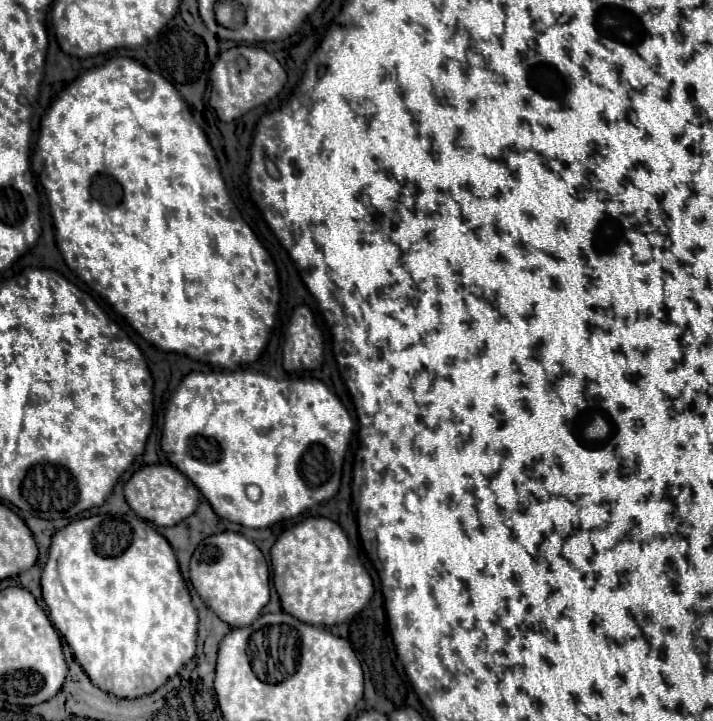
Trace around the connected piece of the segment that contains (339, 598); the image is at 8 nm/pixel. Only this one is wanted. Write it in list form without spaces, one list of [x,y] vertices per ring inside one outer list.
[[[304,518],[292,528],[284,530],[276,544],[270,550],[272,558],[272,570],[274,570],[274,588],[280,596],[282,610],[296,616],[302,622],[314,624],[314,626],[334,626],[342,624],[354,614],[358,614],[374,593],[373,581],[370,574],[364,570],[358,552],[350,546],[344,530],[332,522],[330,518]]]

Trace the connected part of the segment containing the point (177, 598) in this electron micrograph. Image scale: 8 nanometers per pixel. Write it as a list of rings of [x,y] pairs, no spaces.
[[[96,514],[96,516],[88,516],[88,518],[80,518],[80,520],[74,520],[70,522],[68,526],[64,526],[62,530],[58,530],[52,538],[52,546],[50,546],[50,556],[48,556],[48,562],[42,570],[42,594],[44,594],[44,602],[48,606],[48,614],[50,614],[50,620],[52,624],[60,630],[60,634],[64,636],[64,640],[68,642],[68,646],[72,648],[76,660],[80,662],[80,666],[84,668],[84,672],[90,676],[90,680],[118,696],[118,698],[138,698],[138,696],[144,696],[144,694],[152,694],[154,690],[158,690],[170,676],[176,676],[178,670],[192,660],[192,656],[196,654],[196,624],[198,624],[198,616],[196,616],[196,608],[192,606],[192,598],[190,598],[190,592],[184,584],[184,578],[180,574],[180,568],[178,568],[178,560],[176,560],[176,554],[170,546],[170,542],[158,534],[146,520],[134,516],[134,514],[124,514],[124,516],[118,516],[118,522],[116,522],[116,516],[110,516],[110,514]]]

